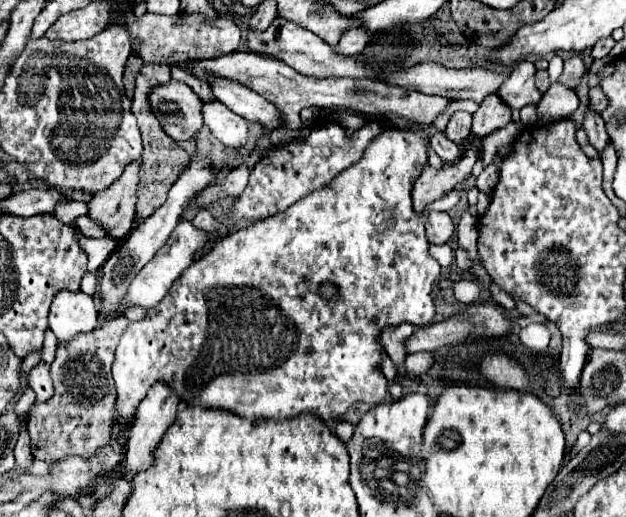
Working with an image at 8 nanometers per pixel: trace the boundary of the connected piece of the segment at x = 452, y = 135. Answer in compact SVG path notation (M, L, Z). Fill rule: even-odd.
M456 111L452 115L452 119L450 119L450 123L448 123L448 127L446 127L444 133L446 133L446 137L450 141L454 141L456 145L460 145L466 139L470 139L470 135L472 135L470 129L472 129L472 115L466 113L466 111Z

